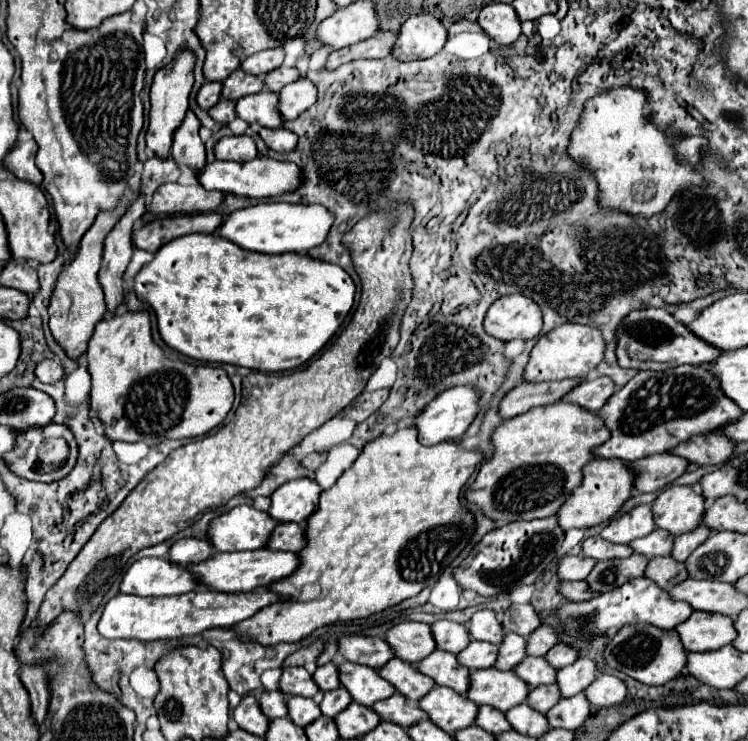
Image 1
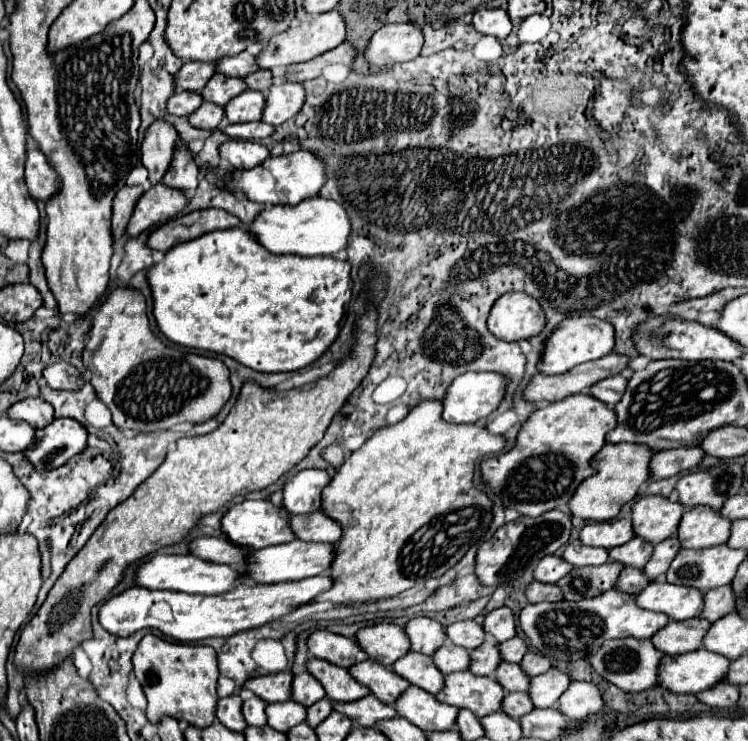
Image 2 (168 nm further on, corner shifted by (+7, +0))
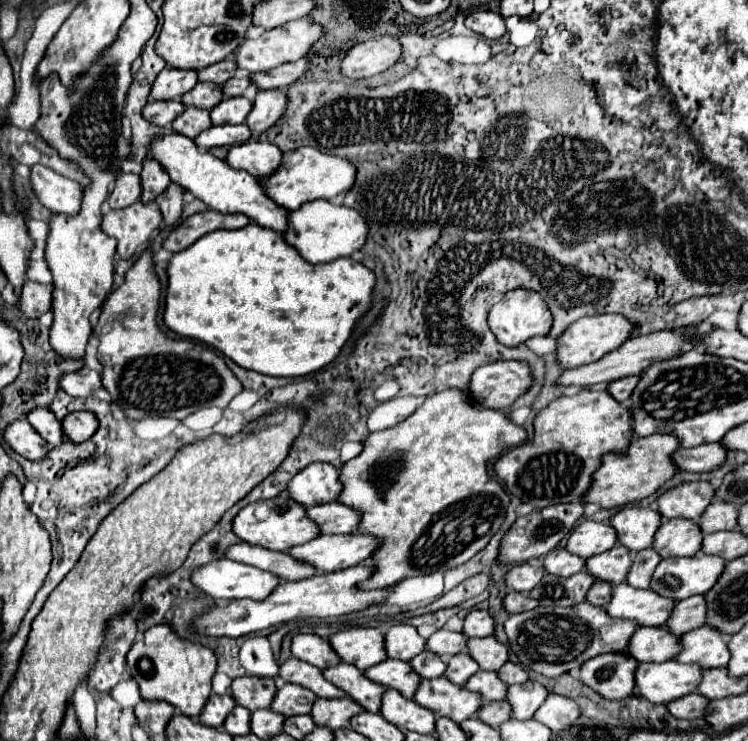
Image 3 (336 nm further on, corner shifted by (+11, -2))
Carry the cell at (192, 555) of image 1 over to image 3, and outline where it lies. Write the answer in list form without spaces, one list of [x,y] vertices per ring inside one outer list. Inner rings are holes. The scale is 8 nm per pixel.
[[[235,544],[229,548],[227,558],[243,564],[257,566],[261,570],[273,572],[283,580],[303,580],[311,578],[317,574],[317,570],[311,564],[305,564],[301,560],[295,560],[287,552],[273,552],[261,546],[251,546],[251,544]]]

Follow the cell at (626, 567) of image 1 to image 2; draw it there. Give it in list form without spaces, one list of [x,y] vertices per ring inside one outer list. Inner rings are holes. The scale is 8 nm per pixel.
[[[613,560],[601,566],[581,566],[571,570],[565,578],[561,578],[557,586],[563,588],[565,600],[579,602],[581,598],[593,598],[597,594],[603,594],[605,590],[611,590],[617,584],[623,568],[625,566],[621,562]]]

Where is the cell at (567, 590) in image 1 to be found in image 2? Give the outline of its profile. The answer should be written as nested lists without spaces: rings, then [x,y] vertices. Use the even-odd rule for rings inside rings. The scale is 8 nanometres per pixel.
[[[533,582],[527,588],[529,602],[561,602],[563,590],[557,584],[545,584],[545,582]]]

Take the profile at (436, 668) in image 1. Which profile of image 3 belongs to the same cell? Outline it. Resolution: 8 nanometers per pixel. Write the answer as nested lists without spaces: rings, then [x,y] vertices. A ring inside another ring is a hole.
[[[383,660],[375,666],[371,666],[369,670],[363,672],[369,680],[385,686],[385,688],[393,688],[397,690],[401,696],[405,698],[413,698],[413,692],[417,690],[419,684],[419,676],[413,672],[413,668],[409,668],[409,662],[403,660]]]

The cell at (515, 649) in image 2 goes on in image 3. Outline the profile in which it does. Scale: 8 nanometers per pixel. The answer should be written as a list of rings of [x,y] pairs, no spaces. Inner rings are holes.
[[[485,636],[485,638],[469,638],[467,640],[467,650],[473,660],[477,660],[481,670],[493,672],[501,668],[501,664],[507,662],[507,646],[503,646],[495,636]]]

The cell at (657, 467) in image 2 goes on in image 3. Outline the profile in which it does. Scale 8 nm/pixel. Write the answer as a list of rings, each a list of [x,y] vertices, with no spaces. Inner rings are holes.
[[[721,442],[701,444],[695,448],[679,448],[673,454],[675,464],[687,472],[711,472],[727,458],[727,448]]]

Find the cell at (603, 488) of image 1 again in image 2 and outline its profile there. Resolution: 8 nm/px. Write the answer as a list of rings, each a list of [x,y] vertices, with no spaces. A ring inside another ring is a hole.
[[[605,444],[591,460],[591,466],[595,468],[595,474],[589,476],[579,484],[575,490],[571,502],[569,502],[569,512],[575,518],[583,520],[593,520],[593,522],[603,522],[603,520],[613,520],[621,506],[627,504],[631,498],[637,496],[639,486],[649,480],[649,460],[653,454],[649,450],[641,450],[639,446],[611,446]]]

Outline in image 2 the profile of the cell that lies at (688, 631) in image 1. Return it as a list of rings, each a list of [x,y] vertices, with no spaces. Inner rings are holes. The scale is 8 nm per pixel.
[[[691,618],[691,620],[669,620],[665,628],[661,628],[651,642],[663,654],[685,654],[701,648],[701,642],[709,630],[711,622],[705,618]]]

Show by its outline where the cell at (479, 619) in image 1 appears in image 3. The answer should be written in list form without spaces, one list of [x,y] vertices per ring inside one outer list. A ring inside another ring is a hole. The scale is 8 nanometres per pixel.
[[[437,630],[427,638],[425,648],[437,656],[455,656],[465,652],[465,636],[461,636],[461,632]]]

